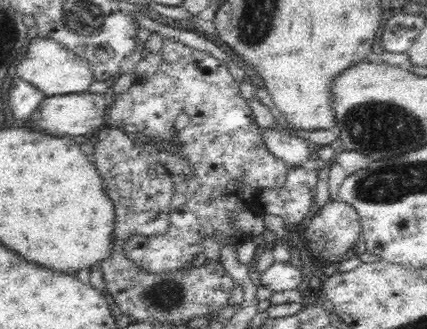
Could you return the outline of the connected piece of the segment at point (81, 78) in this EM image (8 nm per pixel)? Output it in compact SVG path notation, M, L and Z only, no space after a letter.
M39 37L30 40L26 52L16 65L16 75L37 87L46 97L87 92L94 80L89 62L61 45L61 42Z

